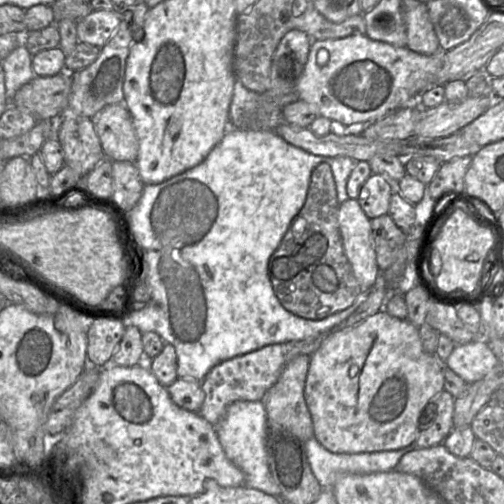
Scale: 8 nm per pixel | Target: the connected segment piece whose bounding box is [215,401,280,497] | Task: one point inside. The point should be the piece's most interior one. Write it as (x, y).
(241, 431)

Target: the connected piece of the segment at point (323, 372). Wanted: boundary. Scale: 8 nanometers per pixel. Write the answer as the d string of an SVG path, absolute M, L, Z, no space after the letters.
M379 310L354 327L332 330L322 337L320 346L310 356L310 364L305 382L305 401L312 418L313 436L324 448L333 453L398 450L413 444L418 436L418 419L422 410L432 398L444 390L441 362L435 354L429 354L423 349L419 336L419 328L415 327L407 319L398 319L389 315L385 310Z

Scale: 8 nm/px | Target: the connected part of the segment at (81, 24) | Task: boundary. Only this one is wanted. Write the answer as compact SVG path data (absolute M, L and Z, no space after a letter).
M94 10L77 23L78 41L102 48L121 21L117 13Z

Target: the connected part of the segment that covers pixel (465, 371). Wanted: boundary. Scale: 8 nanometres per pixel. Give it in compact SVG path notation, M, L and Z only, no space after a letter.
M483 338L455 345L445 361L448 367L466 383L482 379L499 361Z

